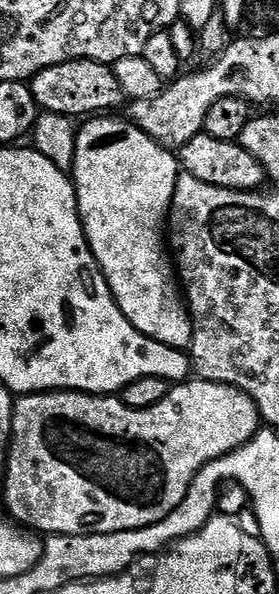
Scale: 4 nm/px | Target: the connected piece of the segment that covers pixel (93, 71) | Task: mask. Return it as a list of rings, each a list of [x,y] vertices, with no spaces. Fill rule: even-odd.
[[[70,60],[49,66],[31,77],[29,87],[42,111],[70,118],[91,118],[96,114],[107,114],[128,103],[125,90],[121,90],[121,82],[117,82],[115,77],[114,67],[102,64],[100,60]]]

